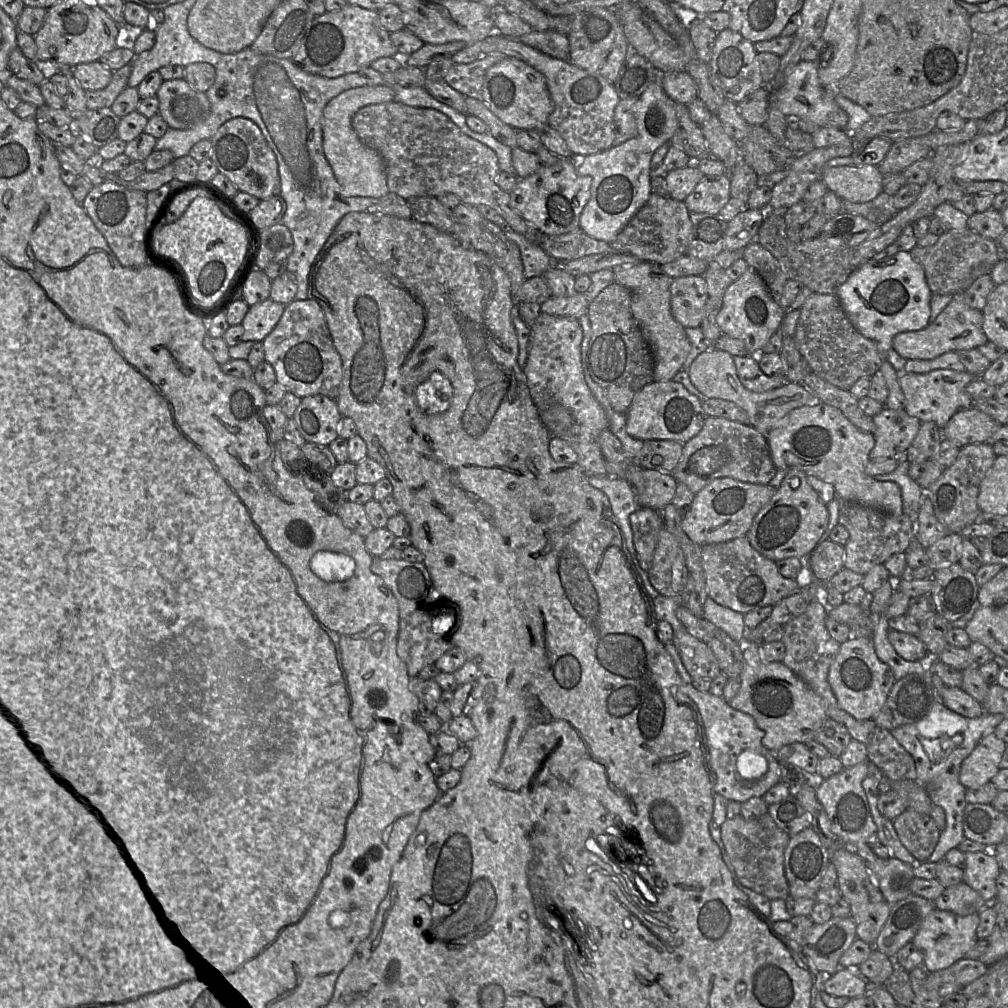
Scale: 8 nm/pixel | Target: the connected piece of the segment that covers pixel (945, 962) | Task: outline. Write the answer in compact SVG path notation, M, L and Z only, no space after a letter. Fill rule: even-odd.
M934 909L923 920L917 934L912 939L913 944L924 954L923 966L931 973L951 967L957 961L965 958L978 941L977 928L980 923L979 914L959 916L950 911Z

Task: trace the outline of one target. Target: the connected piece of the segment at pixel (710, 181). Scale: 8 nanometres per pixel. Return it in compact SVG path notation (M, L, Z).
M728 174L705 176L684 200L690 213L718 214L731 198Z

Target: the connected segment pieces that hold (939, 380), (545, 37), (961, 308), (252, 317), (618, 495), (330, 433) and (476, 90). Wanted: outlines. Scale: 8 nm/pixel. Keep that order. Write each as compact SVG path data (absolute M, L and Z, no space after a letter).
M937 369L928 373L898 372L899 384L905 396L905 412L923 422L934 422L943 429L951 417L962 409L973 406L966 387L977 377L967 371Z
M535 31L521 36L520 41L550 57L569 61L568 37L555 31Z
M964 294L953 295L951 302L929 323L918 331L898 333L892 342L892 349L906 360L932 360L947 352L977 349L988 341L983 331L983 314L970 308L964 301Z
M270 298L250 306L241 323L244 328L242 341L263 342L277 325L285 306Z
M609 475L589 476L588 483L607 496L632 561L641 577L642 570L640 569L640 565L638 565L639 561L633 544L633 533L629 521L630 514L640 507L635 491L625 479Z
M316 394L302 398L292 418L306 442L328 446L338 437L342 417L335 399Z
M502 52L483 55L469 64L454 64L446 73L444 81L465 97L482 100L482 85L486 71L506 58Z

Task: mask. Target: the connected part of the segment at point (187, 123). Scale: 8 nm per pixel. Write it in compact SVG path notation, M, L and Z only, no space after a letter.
M184 78L164 80L157 91L158 114L169 128L186 130L203 122L210 113L210 102L204 92L193 89Z

